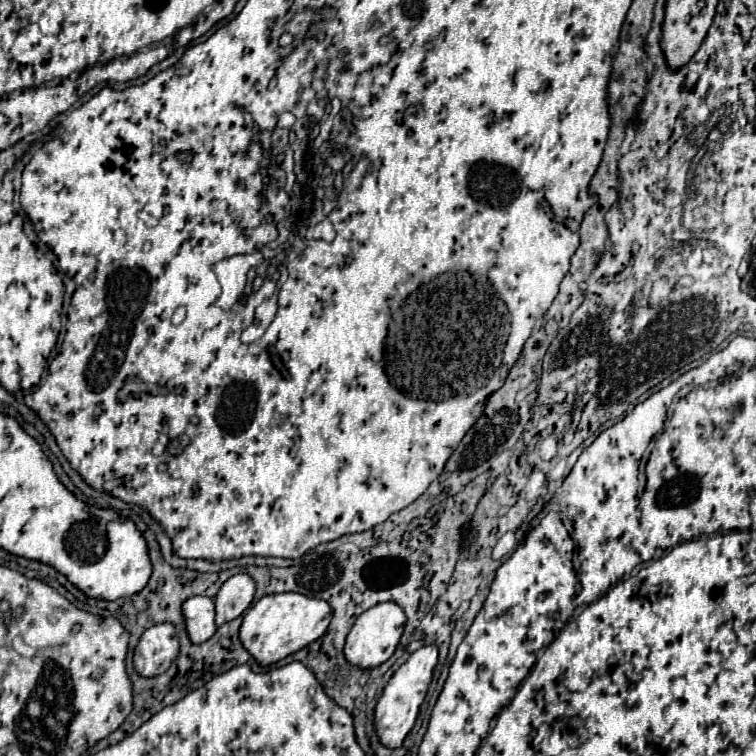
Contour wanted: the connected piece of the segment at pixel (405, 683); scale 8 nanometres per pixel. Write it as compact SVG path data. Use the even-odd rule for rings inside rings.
M426 645L418 651L414 651L410 655L410 659L400 665L400 669L392 675L392 679L388 681L388 685L382 691L382 697L378 699L378 705L374 709L374 727L376 727L376 735L380 739L380 743L388 749L396 749L402 747L404 737L408 735L408 731L414 727L420 705L426 697L428 685L432 681L432 673L434 667L438 663L438 649L434 645Z

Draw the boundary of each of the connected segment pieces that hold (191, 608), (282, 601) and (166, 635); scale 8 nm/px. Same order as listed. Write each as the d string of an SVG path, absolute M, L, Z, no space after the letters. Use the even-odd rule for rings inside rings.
M190 597L190 601L182 605L182 613L186 617L186 631L190 641L204 643L216 633L214 601L210 597Z
M300 593L266 595L246 611L240 627L240 641L244 649L266 667L320 639L330 623L330 617L332 609L322 599L310 599Z
M154 625L146 629L134 649L134 669L142 677L164 673L178 655L178 639L174 625Z

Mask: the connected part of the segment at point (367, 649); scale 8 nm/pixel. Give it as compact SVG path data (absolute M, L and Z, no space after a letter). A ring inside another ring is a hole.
M378 603L370 609L366 609L354 623L354 627L350 629L348 637L346 637L346 645L344 645L344 655L346 661L362 667L362 669L372 669L382 665L384 661L388 661L400 641L400 635L404 631L404 623L406 623L406 615L404 611L396 605L396 603Z

